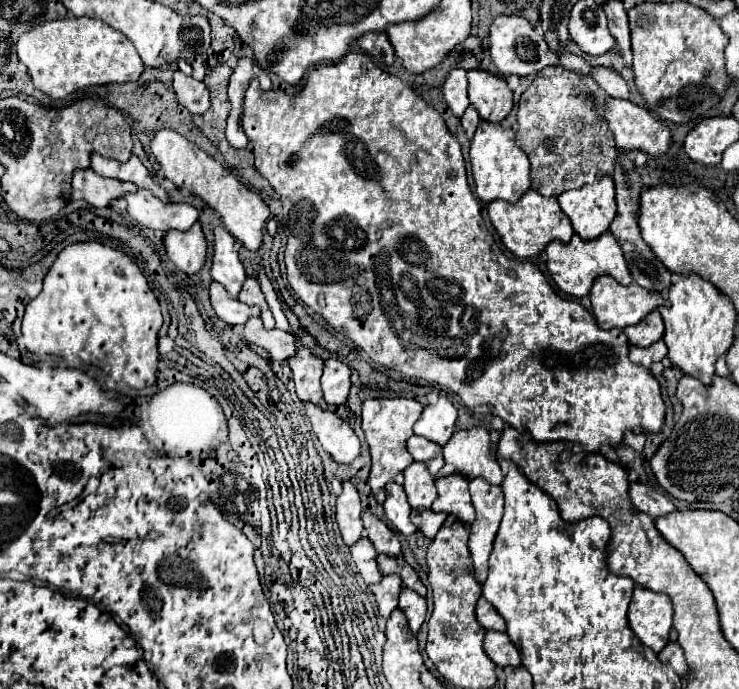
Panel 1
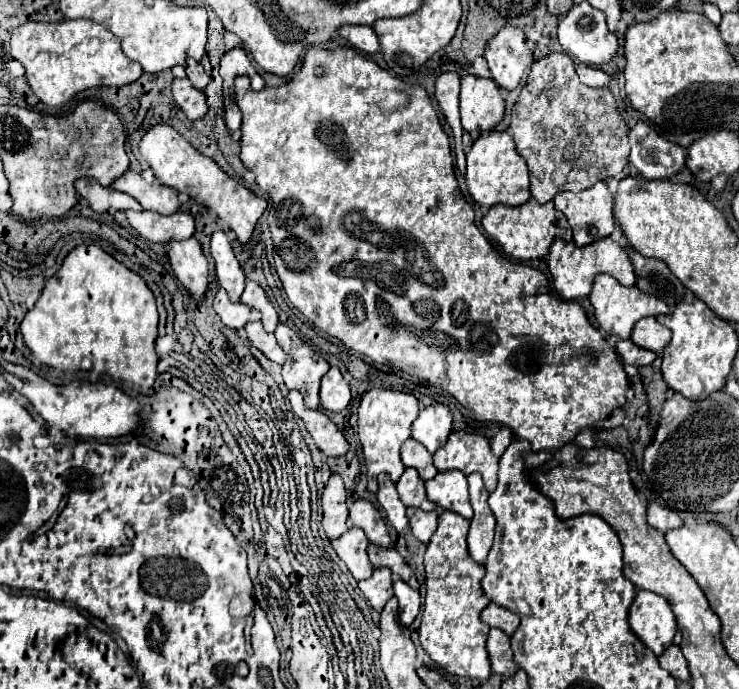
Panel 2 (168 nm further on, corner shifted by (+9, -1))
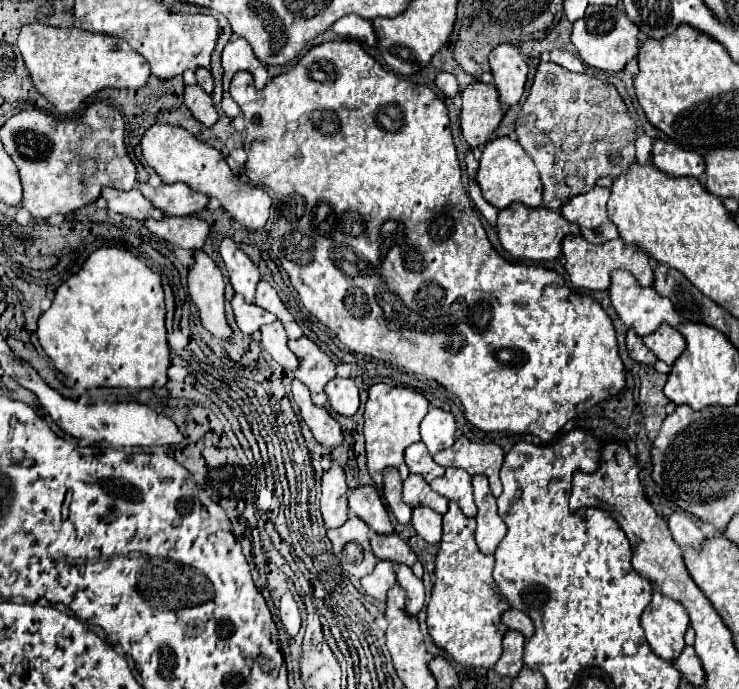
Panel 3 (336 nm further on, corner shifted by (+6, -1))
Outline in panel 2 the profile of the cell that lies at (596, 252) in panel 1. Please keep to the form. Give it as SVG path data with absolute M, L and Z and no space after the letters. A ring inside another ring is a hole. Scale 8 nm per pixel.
M603 237L595 243L589 243L585 247L577 247L573 241L567 243L563 239L555 239L551 243L549 249L549 271L553 277L553 287L559 293L559 297L571 301L571 299L579 299L579 297L587 297L593 285L595 275L599 273L607 273L611 277L615 277L621 285L629 287L635 283L635 275L633 275L633 267L629 267L629 255L627 251L613 241L611 237Z

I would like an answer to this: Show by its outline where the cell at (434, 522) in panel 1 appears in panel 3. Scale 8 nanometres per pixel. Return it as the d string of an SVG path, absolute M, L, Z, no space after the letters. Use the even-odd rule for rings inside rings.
M416 507L412 511L412 525L416 529L416 533L432 543L432 545L438 545L440 539L442 539L442 515L428 509L428 507Z

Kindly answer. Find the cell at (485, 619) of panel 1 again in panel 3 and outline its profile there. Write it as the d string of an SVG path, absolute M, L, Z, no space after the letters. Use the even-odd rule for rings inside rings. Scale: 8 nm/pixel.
M510 609L502 615L502 621L508 625L508 629L514 629L514 631L520 631L524 637L530 637L534 633L534 623L532 619L522 613L522 611L516 611L516 609Z

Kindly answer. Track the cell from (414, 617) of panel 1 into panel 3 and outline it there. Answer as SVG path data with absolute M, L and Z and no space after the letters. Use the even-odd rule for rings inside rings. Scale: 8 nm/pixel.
M398 565L396 569L396 575L398 575L398 583L406 589L406 611L410 615L416 615L422 605L424 605L424 585L422 585L422 579L418 579L412 569L408 565Z

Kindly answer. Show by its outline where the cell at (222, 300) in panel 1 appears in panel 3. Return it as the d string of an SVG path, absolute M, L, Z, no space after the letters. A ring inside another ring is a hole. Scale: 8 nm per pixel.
M234 295L232 299L232 307L234 307L234 315L236 315L236 323L240 327L242 333L252 335L256 331L260 331L262 325L276 321L276 315L264 311L258 305L250 305L244 301L242 295Z

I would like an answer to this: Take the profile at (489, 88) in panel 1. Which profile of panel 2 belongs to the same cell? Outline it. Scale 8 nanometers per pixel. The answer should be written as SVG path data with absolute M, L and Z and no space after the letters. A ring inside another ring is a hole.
M473 75L461 77L459 106L461 123L465 131L491 131L505 111L505 101L499 93L499 85L493 79L481 79Z

